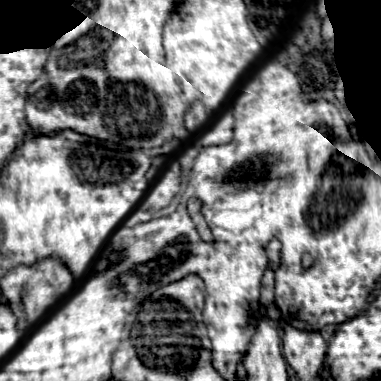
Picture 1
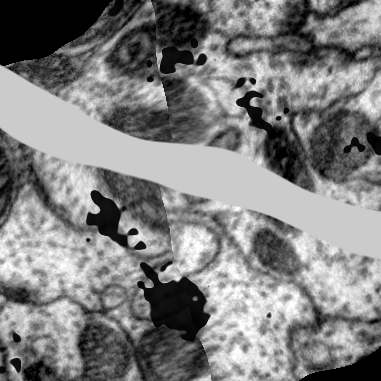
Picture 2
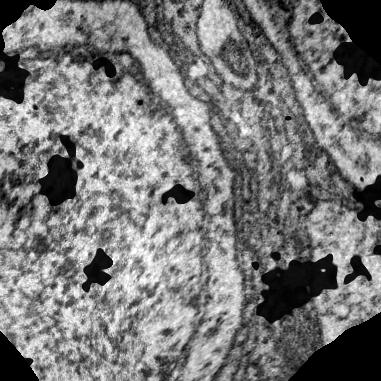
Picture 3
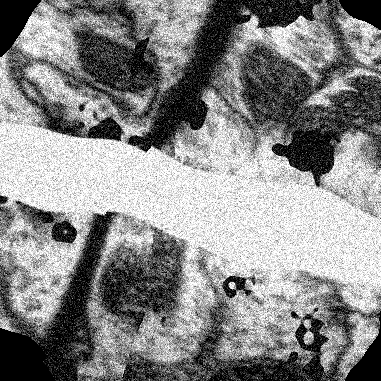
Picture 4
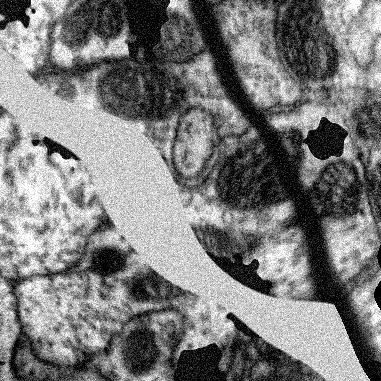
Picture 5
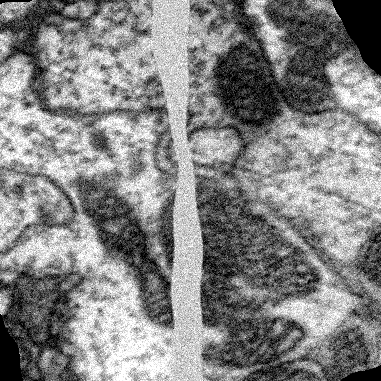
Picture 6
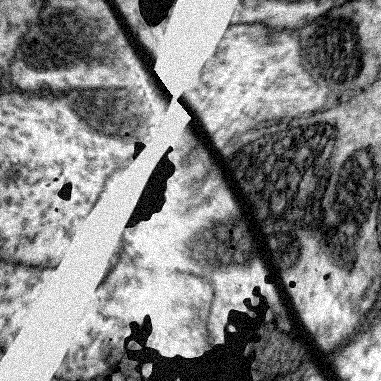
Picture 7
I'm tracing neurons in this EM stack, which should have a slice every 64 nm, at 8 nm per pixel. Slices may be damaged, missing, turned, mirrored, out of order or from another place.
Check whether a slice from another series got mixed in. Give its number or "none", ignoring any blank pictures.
3

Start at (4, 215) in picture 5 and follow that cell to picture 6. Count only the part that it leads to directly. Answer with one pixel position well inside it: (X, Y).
(146, 47)

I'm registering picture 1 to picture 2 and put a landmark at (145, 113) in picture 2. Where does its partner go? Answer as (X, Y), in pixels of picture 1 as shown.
(281, 176)

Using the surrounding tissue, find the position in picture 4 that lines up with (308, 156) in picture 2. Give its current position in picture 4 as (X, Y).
(156, 89)

